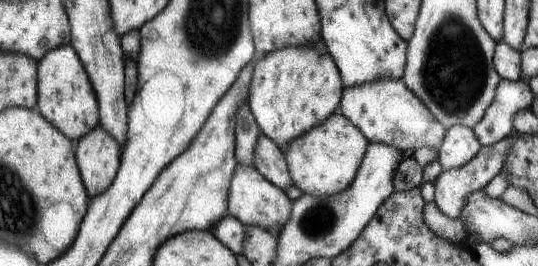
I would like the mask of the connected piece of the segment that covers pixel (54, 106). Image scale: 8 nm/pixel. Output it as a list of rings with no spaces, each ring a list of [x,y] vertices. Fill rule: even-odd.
[[[71,44],[47,51],[38,61],[36,110],[75,144],[100,125],[97,97],[88,73]]]

